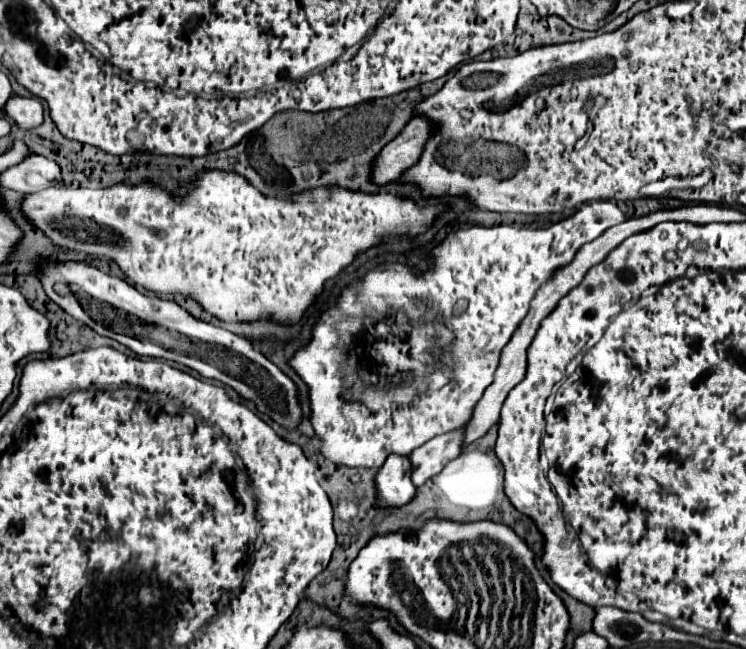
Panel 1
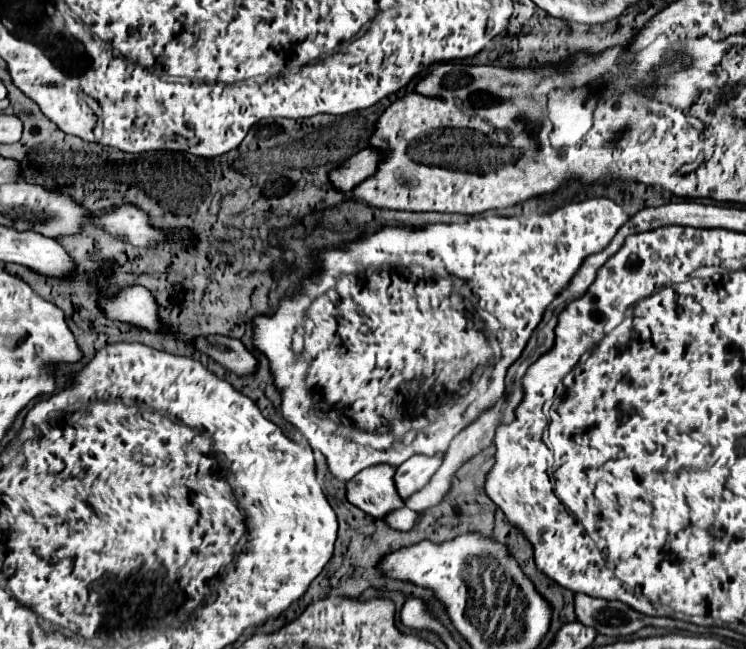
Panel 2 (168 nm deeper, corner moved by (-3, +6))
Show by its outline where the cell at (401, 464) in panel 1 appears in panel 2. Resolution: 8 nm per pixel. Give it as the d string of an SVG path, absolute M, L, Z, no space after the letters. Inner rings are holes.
M386 464L358 472L346 484L346 498L350 504L374 518L382 518L404 506L394 486L394 468Z

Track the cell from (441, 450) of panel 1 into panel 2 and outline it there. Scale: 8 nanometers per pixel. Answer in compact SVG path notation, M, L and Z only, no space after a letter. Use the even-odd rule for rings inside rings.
M416 454L416 456L408 458L404 464L400 464L394 474L394 484L398 488L398 496L402 496L402 500L406 500L410 494L424 488L440 464L442 464L442 456L428 458L422 454Z

